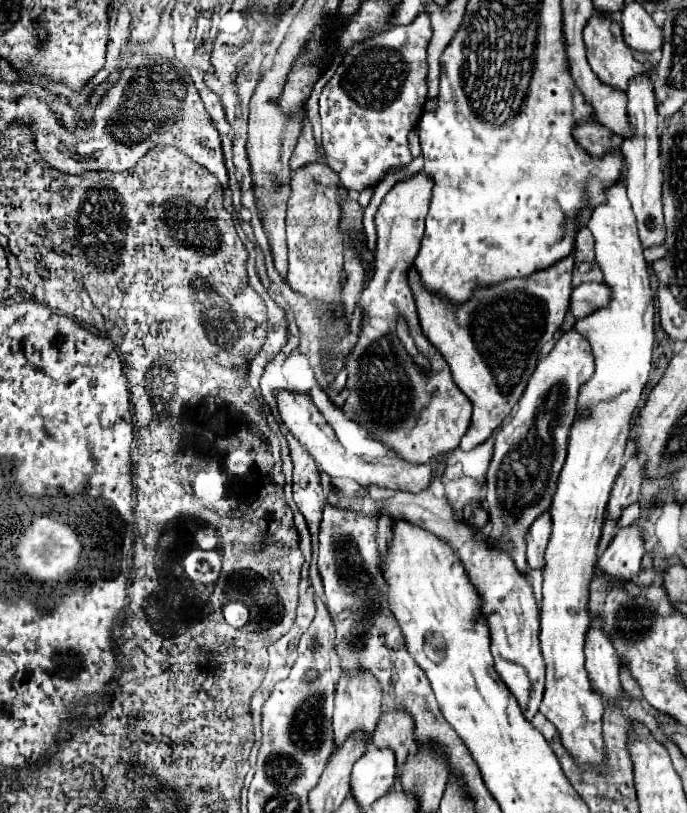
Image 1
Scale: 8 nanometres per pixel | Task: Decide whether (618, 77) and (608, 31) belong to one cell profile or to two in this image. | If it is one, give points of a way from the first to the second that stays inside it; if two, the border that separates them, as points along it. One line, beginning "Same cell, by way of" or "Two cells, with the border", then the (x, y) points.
Same cell, by way of (607, 54)

